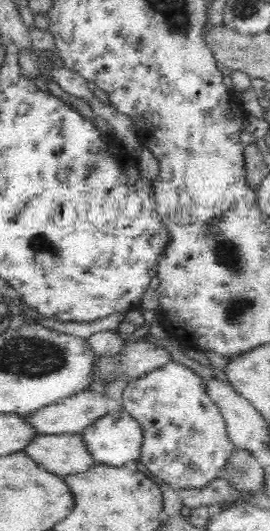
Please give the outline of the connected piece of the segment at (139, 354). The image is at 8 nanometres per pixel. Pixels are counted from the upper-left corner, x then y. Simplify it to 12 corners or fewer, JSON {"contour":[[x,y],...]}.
{"contour":[[130,340],[123,372],[132,379],[171,360],[166,348]]}

